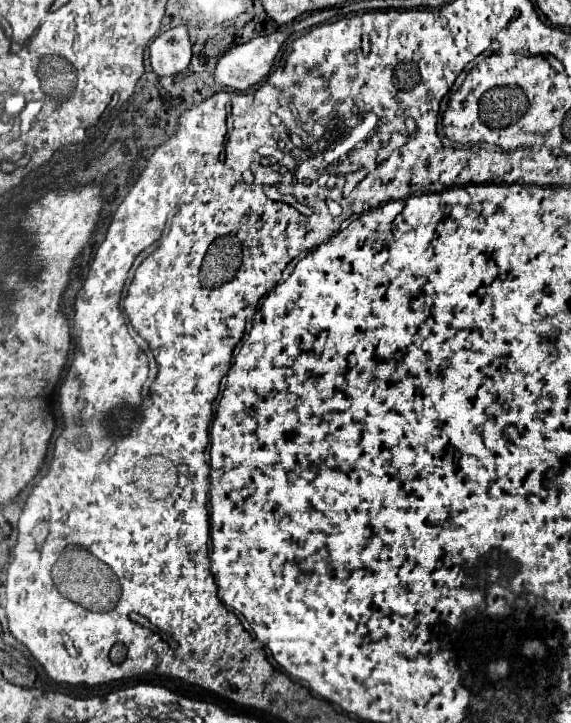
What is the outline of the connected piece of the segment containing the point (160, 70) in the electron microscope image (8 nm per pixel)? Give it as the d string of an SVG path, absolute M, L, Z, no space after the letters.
M176 26L158 34L150 44L152 70L158 76L176 76L184 72L192 58L190 46L186 26Z

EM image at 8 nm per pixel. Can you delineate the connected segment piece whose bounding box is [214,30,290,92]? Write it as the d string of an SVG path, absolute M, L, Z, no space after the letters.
M282 30L270 36L258 36L258 38L252 38L250 42L234 46L218 60L214 70L216 82L238 92L244 92L256 86L268 76L274 64L274 58L288 36L290 32Z

